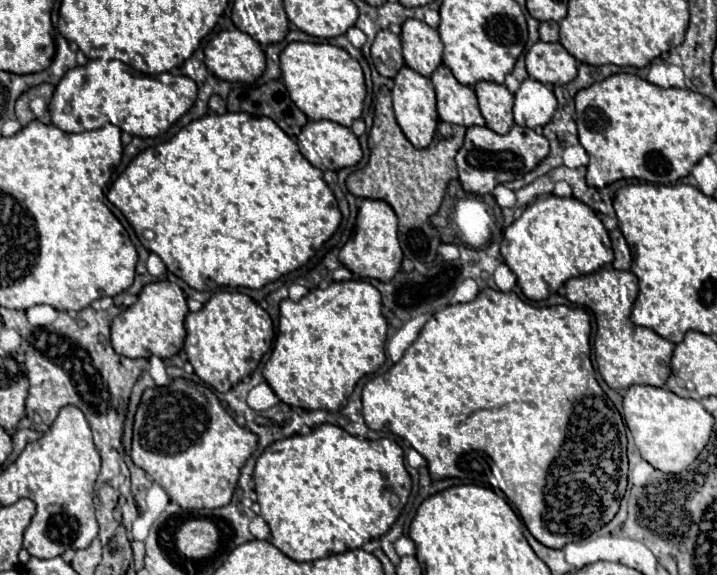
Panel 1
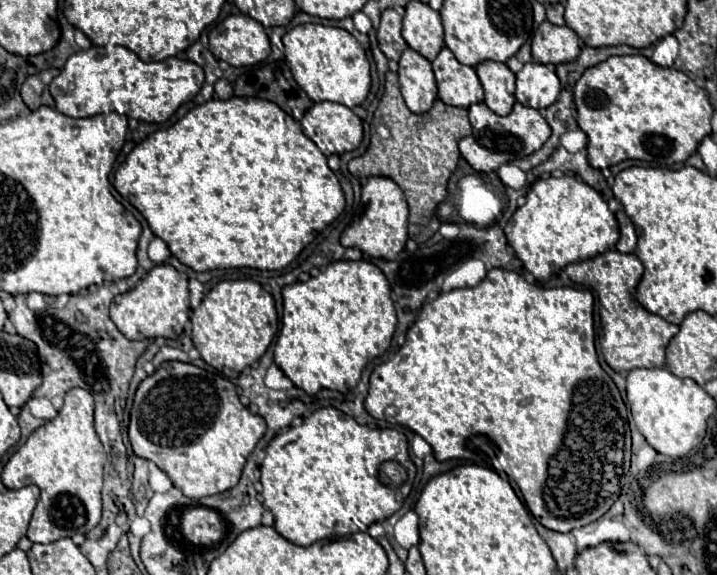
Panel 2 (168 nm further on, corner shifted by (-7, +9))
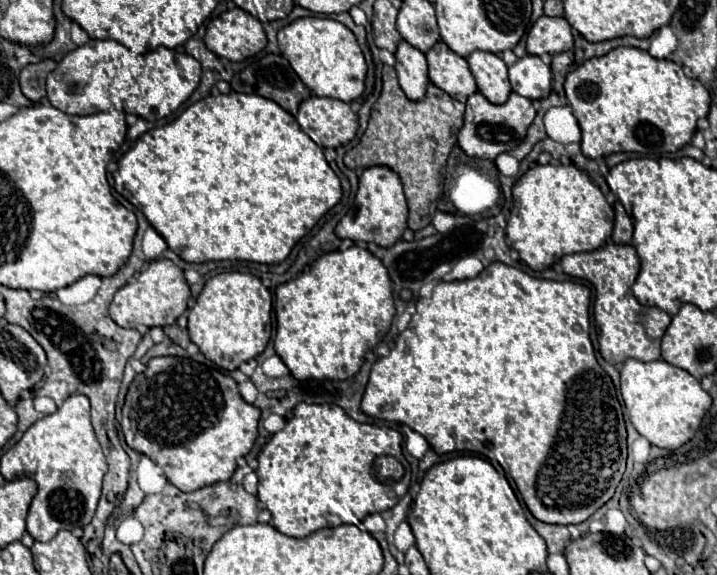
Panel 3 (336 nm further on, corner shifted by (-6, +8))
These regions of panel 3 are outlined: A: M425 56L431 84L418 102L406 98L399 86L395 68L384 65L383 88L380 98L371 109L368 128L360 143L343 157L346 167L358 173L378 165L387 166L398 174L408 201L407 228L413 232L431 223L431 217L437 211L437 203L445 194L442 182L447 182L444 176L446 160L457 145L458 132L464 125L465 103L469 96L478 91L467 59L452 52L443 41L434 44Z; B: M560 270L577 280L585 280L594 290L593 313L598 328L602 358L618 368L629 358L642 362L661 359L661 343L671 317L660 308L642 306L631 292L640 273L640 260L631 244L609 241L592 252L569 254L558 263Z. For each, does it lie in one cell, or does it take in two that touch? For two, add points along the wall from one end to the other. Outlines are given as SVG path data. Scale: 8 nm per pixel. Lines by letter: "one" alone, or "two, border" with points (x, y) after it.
A: two, border (431, 83), (448, 93), (464, 103)
B: one

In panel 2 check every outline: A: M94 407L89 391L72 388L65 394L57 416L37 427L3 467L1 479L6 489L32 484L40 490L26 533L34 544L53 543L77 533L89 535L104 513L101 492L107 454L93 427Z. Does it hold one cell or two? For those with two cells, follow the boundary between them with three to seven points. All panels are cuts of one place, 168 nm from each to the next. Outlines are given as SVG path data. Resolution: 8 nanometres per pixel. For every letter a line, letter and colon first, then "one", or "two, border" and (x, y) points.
A: one

